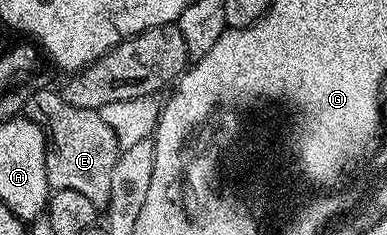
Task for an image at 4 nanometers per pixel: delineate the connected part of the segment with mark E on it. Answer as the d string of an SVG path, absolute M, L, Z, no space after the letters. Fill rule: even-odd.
M95 108L75 109L72 124L57 136L49 135L46 140L46 178L52 190L78 190L90 198L98 210L107 209L110 202L110 173L114 162L118 162L121 147L114 130L99 116Z

